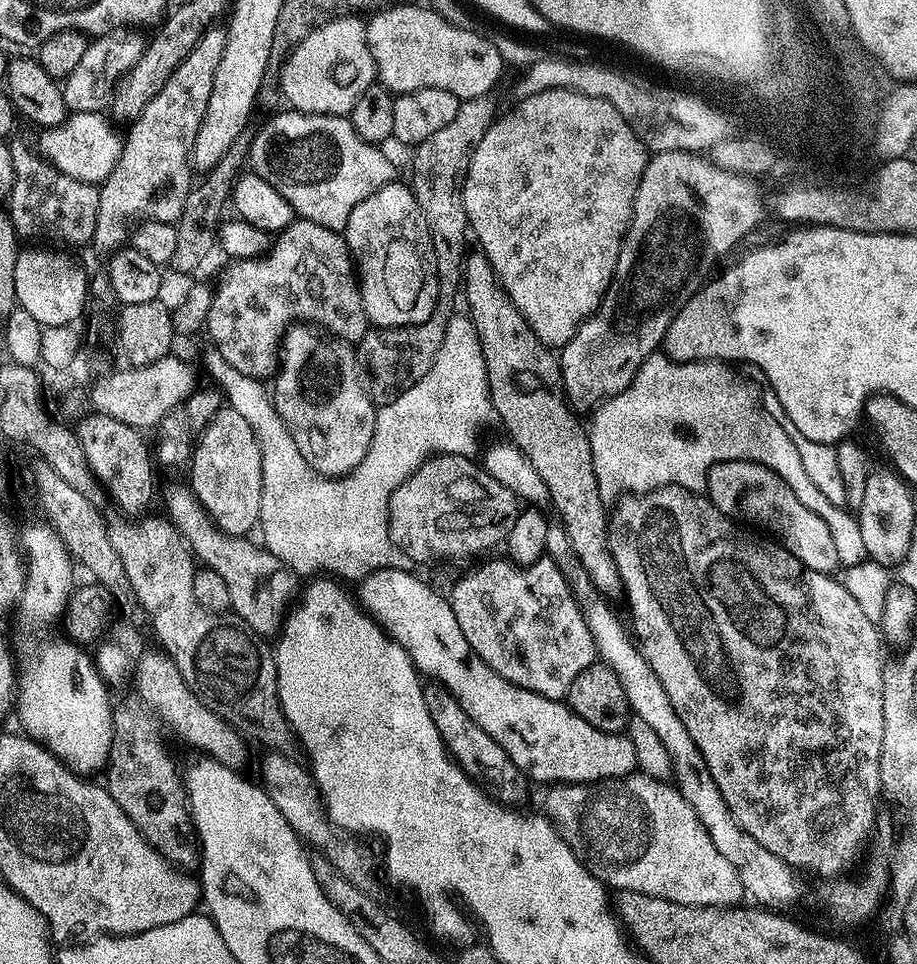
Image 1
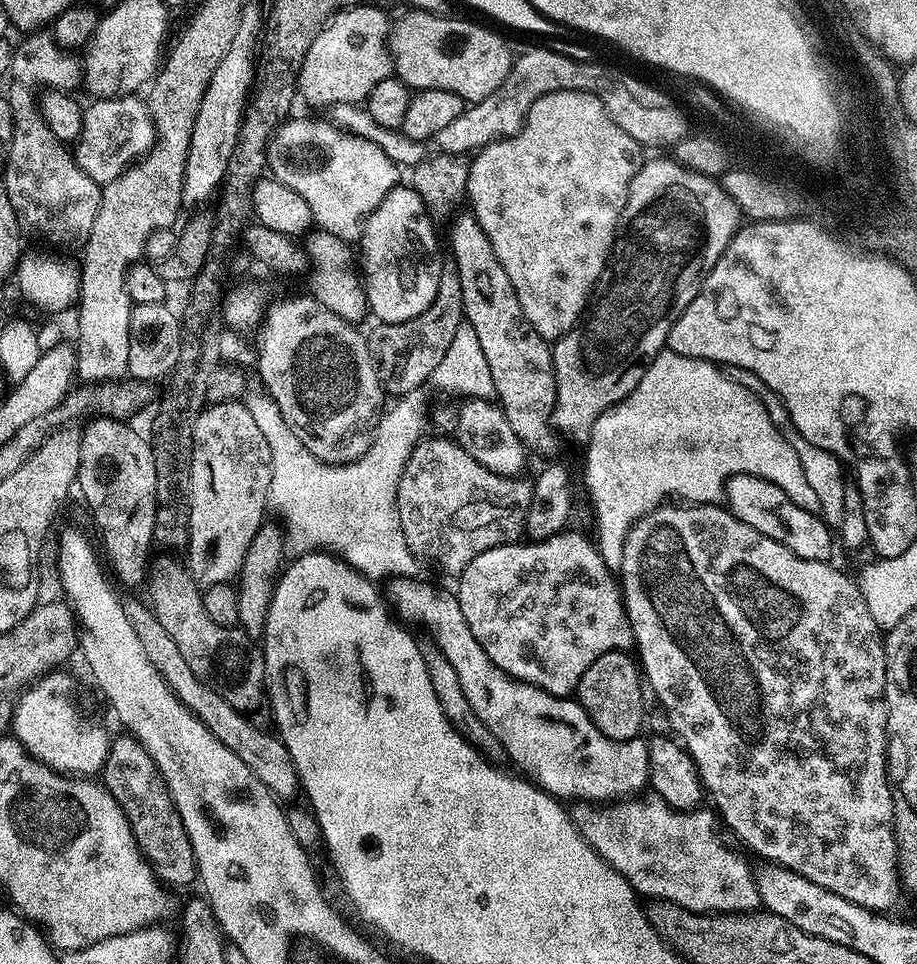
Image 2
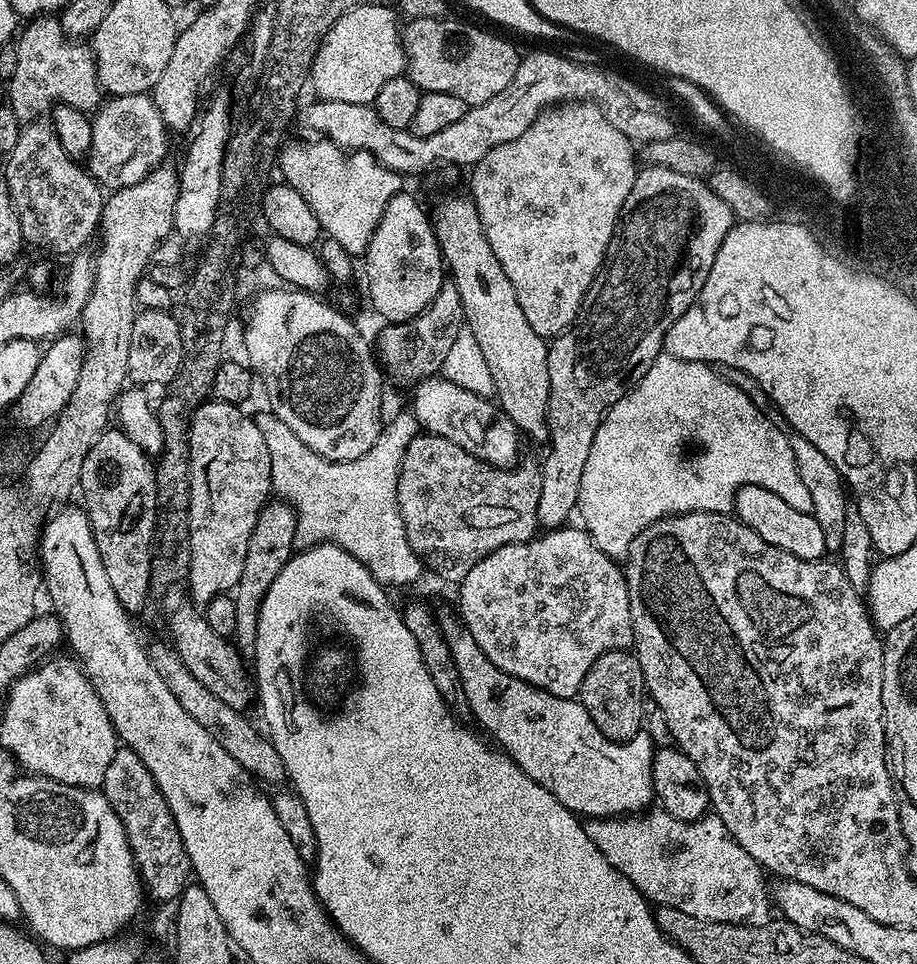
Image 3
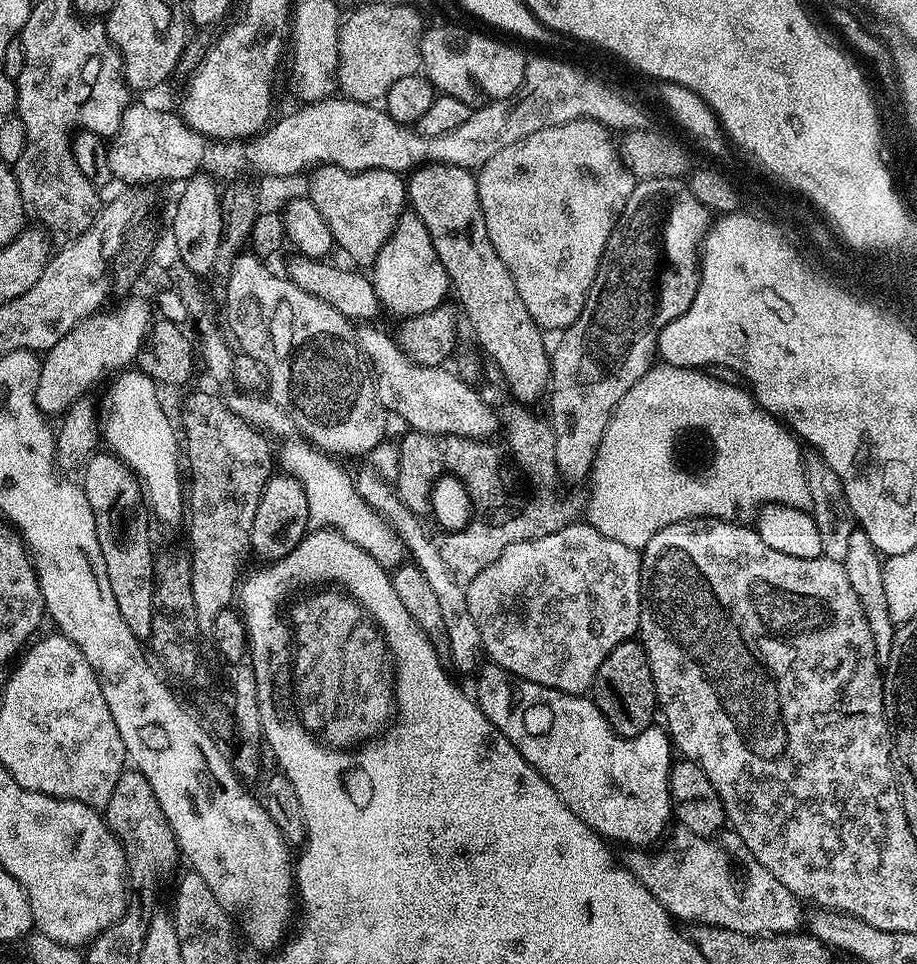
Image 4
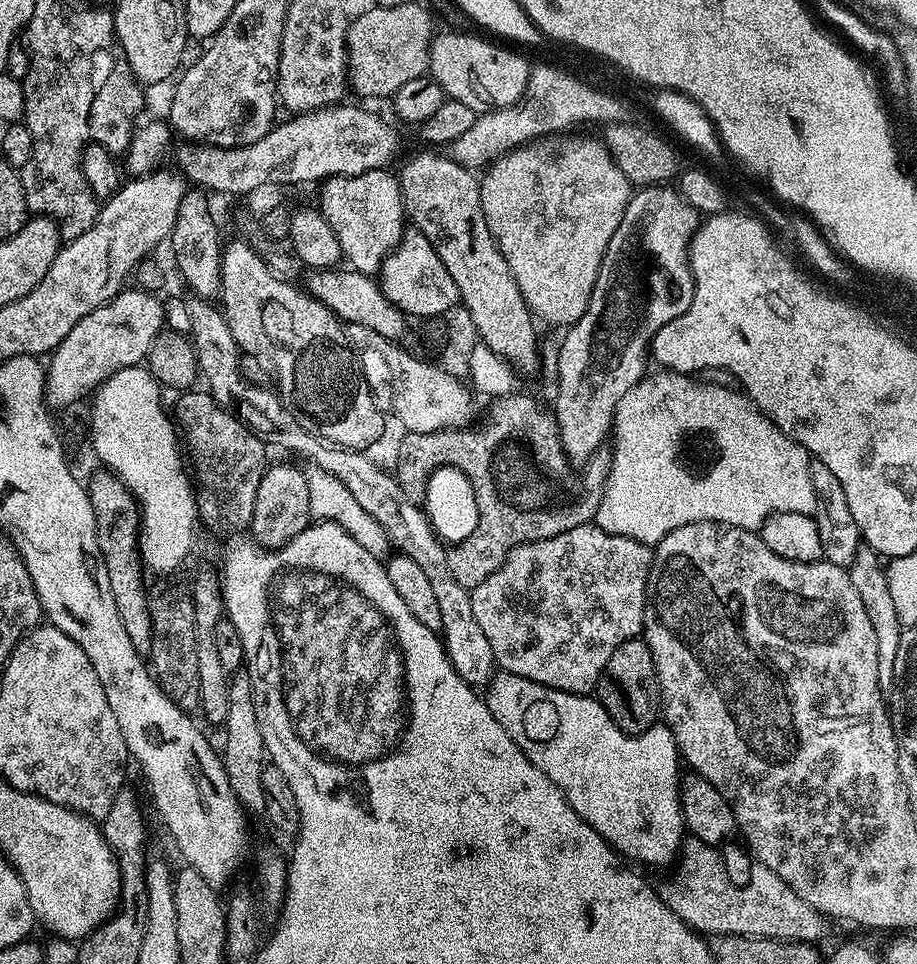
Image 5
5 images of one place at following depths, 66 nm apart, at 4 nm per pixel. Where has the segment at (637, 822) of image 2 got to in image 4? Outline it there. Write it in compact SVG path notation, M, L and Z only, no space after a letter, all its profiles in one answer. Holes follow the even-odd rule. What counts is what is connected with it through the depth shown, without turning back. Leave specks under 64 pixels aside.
M682 827L675 831L669 831L663 837L664 845L657 852L636 850L626 860L628 869L642 882L642 886L646 886L646 890L650 890L650 894L654 894L654 898L658 898L669 916L677 921L709 924L747 936L794 932L801 927L801 905L797 897L757 860L744 858L740 864L739 884L727 850L715 844L715 839L699 836Z

